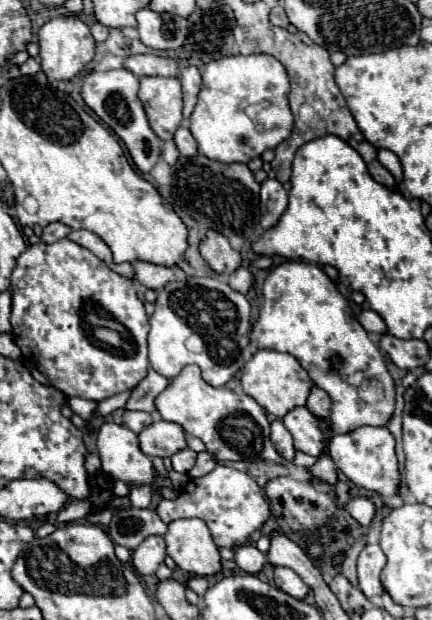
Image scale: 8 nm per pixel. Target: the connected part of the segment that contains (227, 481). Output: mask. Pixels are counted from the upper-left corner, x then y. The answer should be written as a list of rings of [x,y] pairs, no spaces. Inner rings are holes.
[[[216,465],[216,469],[204,477],[190,479],[186,487],[180,491],[178,499],[174,501],[164,499],[156,511],[164,523],[182,517],[202,519],[208,525],[214,543],[218,547],[228,547],[228,549],[236,549],[244,545],[248,537],[270,519],[270,505],[264,499],[264,493],[256,485],[256,481],[246,473],[224,465]]]

